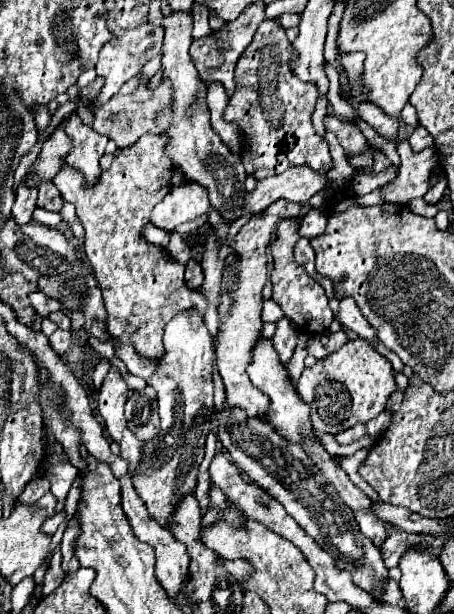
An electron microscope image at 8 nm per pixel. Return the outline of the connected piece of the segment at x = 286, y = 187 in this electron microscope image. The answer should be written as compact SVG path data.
M291 167L285 173L261 179L253 191L245 193L241 213L245 215L247 211L251 211L251 215L257 215L277 199L287 199L305 205L325 185L327 179L311 171L311 167Z

